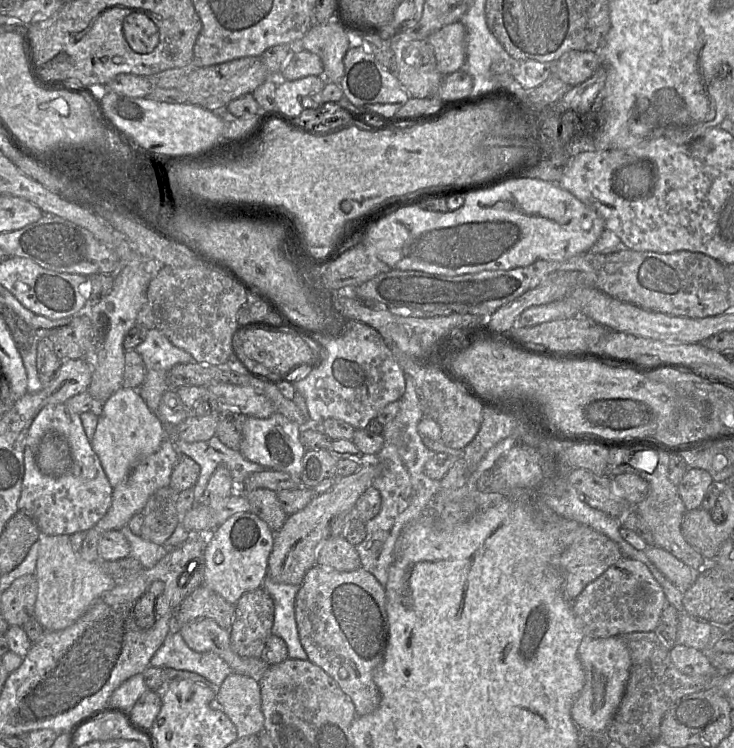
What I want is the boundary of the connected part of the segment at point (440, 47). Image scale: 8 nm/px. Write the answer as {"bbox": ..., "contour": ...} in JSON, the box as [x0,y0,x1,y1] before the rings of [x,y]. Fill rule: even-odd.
{"bbox":[429,22,466,76],"contour":[[[461,22],[444,26],[429,36],[437,69],[446,76],[463,68],[466,60],[466,29]]]}

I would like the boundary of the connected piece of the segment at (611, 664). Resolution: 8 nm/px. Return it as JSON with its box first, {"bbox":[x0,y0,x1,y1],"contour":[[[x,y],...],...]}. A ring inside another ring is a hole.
{"bbox":[572,636,631,731],"contour":[[[585,636],[579,646],[585,680],[583,688],[573,703],[572,719],[578,728],[590,731],[607,730],[624,696],[630,676],[631,657],[621,637],[592,638]]]}

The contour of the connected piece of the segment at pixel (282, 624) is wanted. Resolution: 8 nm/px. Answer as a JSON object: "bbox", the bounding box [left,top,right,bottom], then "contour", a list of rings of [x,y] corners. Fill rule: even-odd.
{"bbox":[262,577,308,660],"contour":[[[266,577],[262,587],[274,602],[272,635],[285,641],[288,658],[308,660],[307,653],[300,643],[295,620],[295,598],[301,585],[276,583]]]}

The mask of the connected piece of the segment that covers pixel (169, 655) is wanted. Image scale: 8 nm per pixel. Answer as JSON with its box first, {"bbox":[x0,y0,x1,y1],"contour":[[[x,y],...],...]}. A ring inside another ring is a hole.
{"bbox":[150,631,232,686],"contour":[[[171,631],[150,660],[150,666],[197,673],[219,686],[232,673],[229,665],[215,653],[190,649],[178,631]]]}

